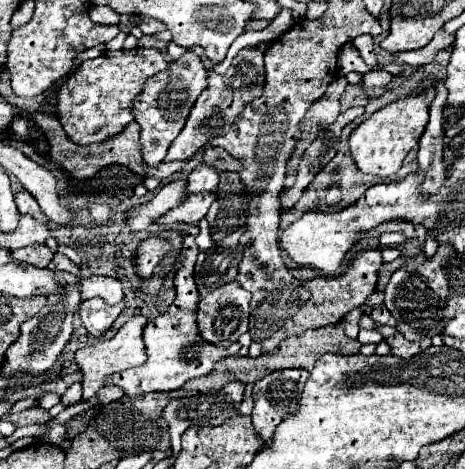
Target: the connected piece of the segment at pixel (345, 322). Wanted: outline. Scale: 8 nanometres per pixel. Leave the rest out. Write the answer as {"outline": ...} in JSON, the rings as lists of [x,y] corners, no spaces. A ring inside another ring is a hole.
{"outline":[[[351,310],[341,320],[341,326],[343,326],[343,330],[345,330],[345,334],[349,338],[357,338],[357,334],[359,334],[359,318],[361,318],[361,310]]]}

